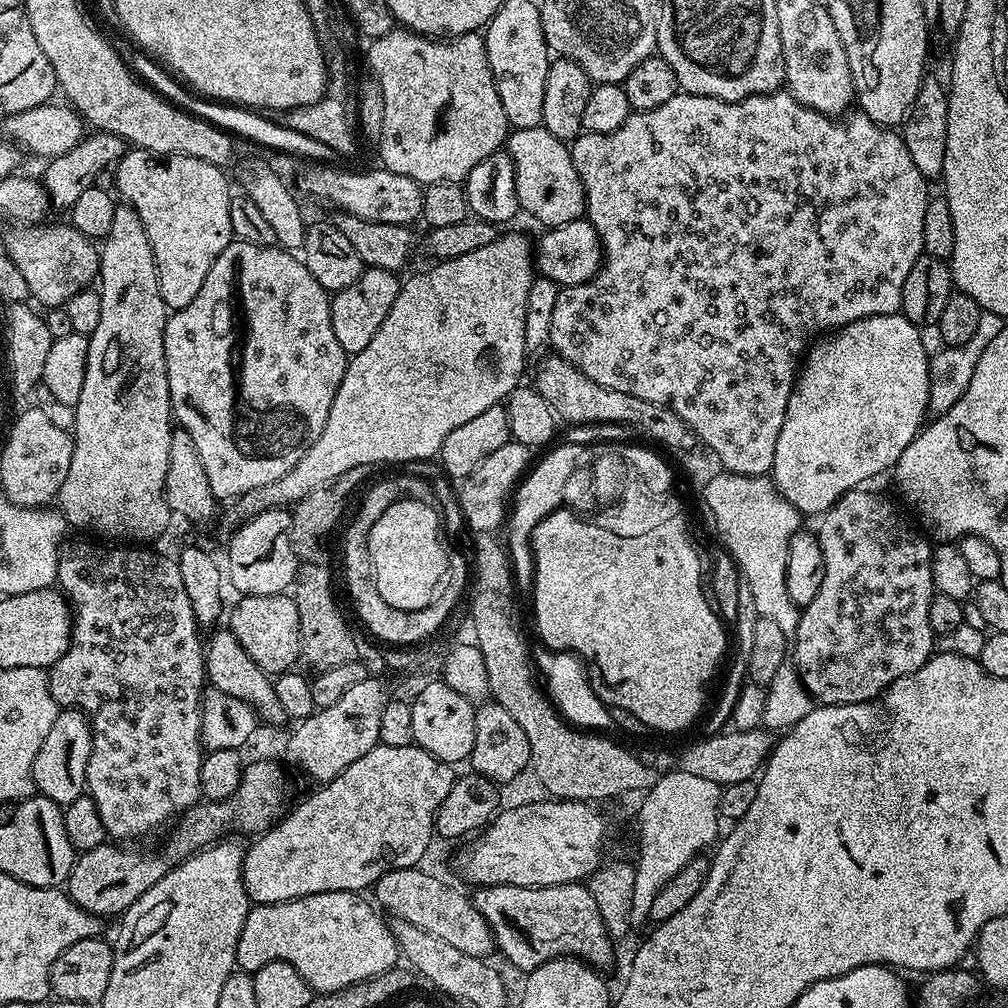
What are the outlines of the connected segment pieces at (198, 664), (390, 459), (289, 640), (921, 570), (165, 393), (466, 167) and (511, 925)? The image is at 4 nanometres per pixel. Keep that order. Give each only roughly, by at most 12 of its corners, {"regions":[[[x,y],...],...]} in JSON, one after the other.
{"regions":[[[65,539],[86,795],[136,842],[201,803],[204,644],[181,571]],[[534,244],[405,279],[237,521],[439,453],[521,383]],[[291,595],[240,596],[226,620],[264,672],[295,669]],[[884,496],[819,517],[791,663],[817,705],[934,655],[932,550]],[[142,218],[99,249],[58,508],[156,540],[174,417]],[[480,32],[371,41],[380,160],[460,184],[510,135]],[[583,883],[490,884],[473,904],[522,972],[597,970],[614,940]]]}

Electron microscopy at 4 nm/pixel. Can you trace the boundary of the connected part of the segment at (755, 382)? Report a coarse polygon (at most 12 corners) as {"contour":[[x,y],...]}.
{"contour":[[781,90],[570,147],[551,351],[768,476],[929,181]]}

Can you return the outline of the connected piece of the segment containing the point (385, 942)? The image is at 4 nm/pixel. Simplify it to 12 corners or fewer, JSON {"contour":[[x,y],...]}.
{"contour":[[355,892],[249,907],[237,969],[290,962],[316,994],[398,964]]}

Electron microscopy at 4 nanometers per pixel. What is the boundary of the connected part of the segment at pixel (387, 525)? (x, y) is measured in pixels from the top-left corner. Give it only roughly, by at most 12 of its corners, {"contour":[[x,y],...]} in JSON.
{"contour":[[398,498],[370,526],[378,594],[422,610],[446,575],[435,507]]}

